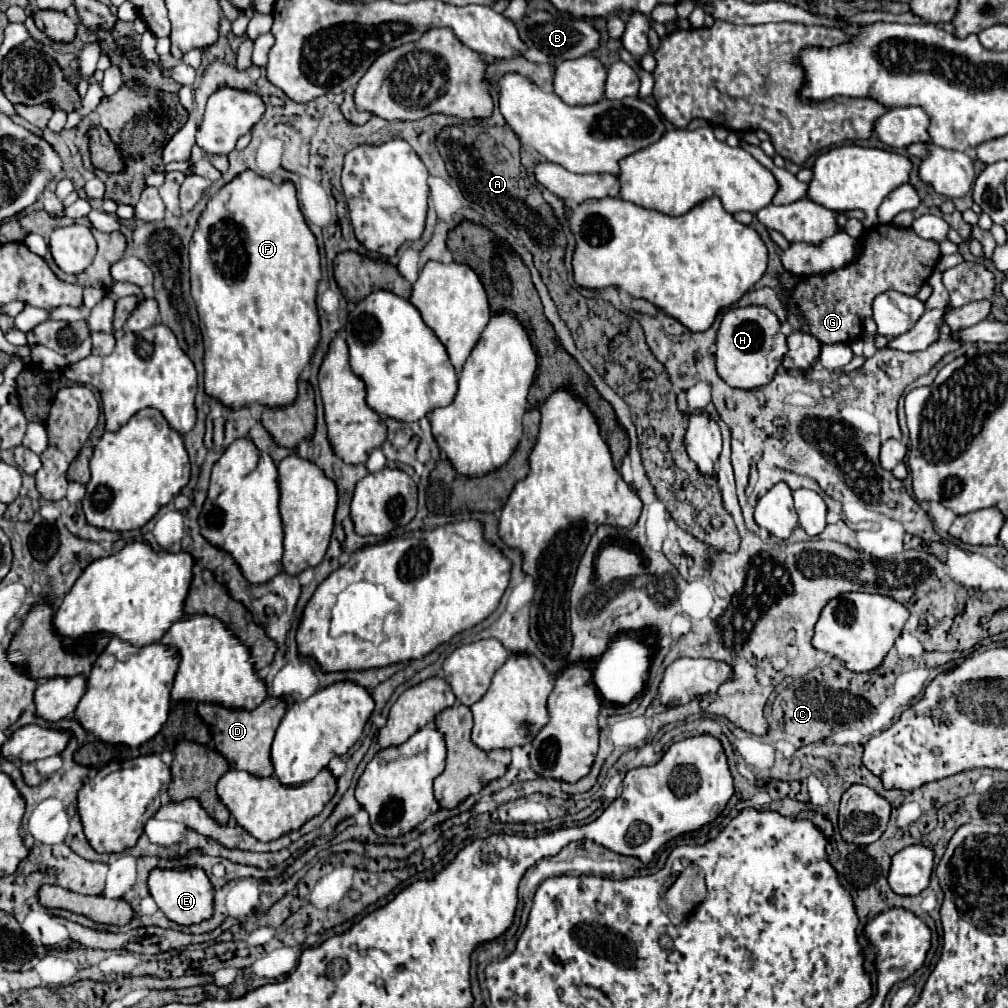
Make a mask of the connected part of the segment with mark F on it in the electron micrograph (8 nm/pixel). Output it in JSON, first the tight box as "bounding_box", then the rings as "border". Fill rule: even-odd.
{"bounding_box":[190,169,320,409],"border":[[[246,169],[218,189],[202,211],[190,241],[190,279],[204,339],[206,395],[218,397],[232,409],[254,401],[260,405],[290,405],[296,399],[298,377],[320,339],[316,309],[320,253],[300,211],[294,183],[276,185],[268,177]]]}

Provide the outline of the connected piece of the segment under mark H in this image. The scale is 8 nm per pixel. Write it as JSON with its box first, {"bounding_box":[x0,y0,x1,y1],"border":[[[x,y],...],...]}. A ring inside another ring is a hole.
{"bounding_box":[716,307,786,389],"border":[[[734,307],[724,313],[716,339],[716,369],[730,387],[758,389],[768,385],[782,365],[786,353],[786,333],[782,331],[782,323],[770,309]]]}

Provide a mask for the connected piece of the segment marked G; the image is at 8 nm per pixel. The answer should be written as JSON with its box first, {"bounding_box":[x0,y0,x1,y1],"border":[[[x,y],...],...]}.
{"bounding_box":[776,223,940,343],"border":[[[880,223],[864,229],[858,239],[858,255],[848,265],[830,273],[798,277],[792,289],[776,289],[788,309],[788,323],[804,333],[814,335],[820,343],[854,343],[864,333],[864,319],[872,317],[872,301],[886,291],[916,295],[928,281],[940,259],[940,245],[922,239],[912,227]]]}

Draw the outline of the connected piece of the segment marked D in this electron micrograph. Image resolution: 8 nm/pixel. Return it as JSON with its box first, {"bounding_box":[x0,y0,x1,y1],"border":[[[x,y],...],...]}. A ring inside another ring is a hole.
{"bounding_box":[198,697,288,777],"border":[[[268,697],[262,705],[258,705],[252,711],[246,709],[228,709],[218,703],[198,703],[198,713],[204,723],[210,725],[210,731],[214,735],[216,749],[224,753],[232,769],[250,771],[258,777],[268,777],[274,773],[270,745],[274,739],[274,731],[284,717],[288,709],[288,703],[284,697]]]}

